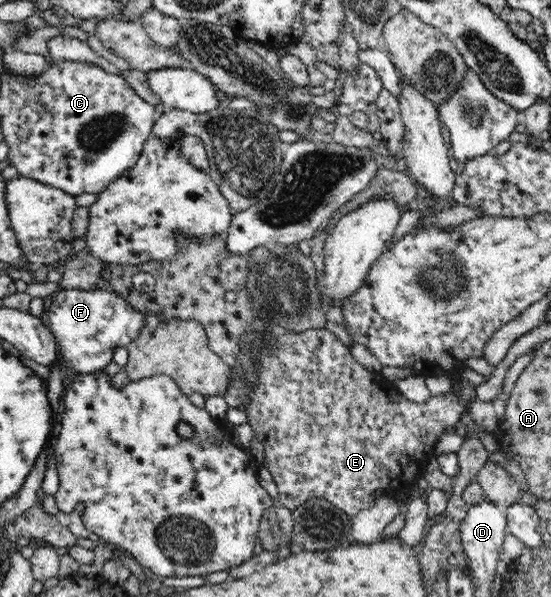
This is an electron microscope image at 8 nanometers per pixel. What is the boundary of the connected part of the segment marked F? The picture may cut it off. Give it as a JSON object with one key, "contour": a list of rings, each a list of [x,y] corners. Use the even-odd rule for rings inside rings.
{"contour":[[[97,288],[94,291],[82,289],[62,289],[49,306],[48,326],[57,343],[57,362],[49,369],[47,378],[47,398],[53,409],[54,426],[58,426],[62,393],[67,381],[80,373],[94,373],[104,370],[113,361],[115,347],[127,347],[138,337],[141,329],[153,318],[136,311],[113,290]]]}

